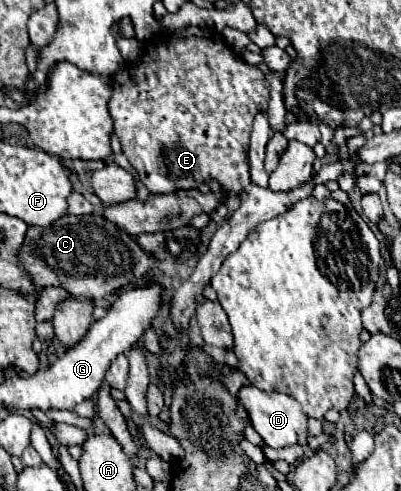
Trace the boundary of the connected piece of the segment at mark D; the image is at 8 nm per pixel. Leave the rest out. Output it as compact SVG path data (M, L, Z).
M253 384L243 386L237 392L239 404L247 410L247 416L251 420L251 426L255 428L255 432L263 438L263 442L275 450L279 448L287 448L293 444L303 444L307 446L307 416L303 414L299 402L287 394L281 392L263 392Z

